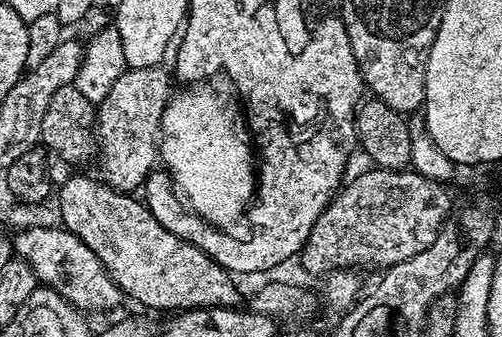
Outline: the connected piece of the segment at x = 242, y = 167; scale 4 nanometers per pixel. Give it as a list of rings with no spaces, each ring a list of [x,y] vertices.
[[[188,88],[173,95],[164,105],[160,116],[158,156],[172,178],[173,185],[186,199],[191,211],[198,213],[208,224],[221,230],[234,228],[243,212],[253,201],[258,184],[258,168],[254,163],[254,148],[243,115],[220,95],[208,88]]]

